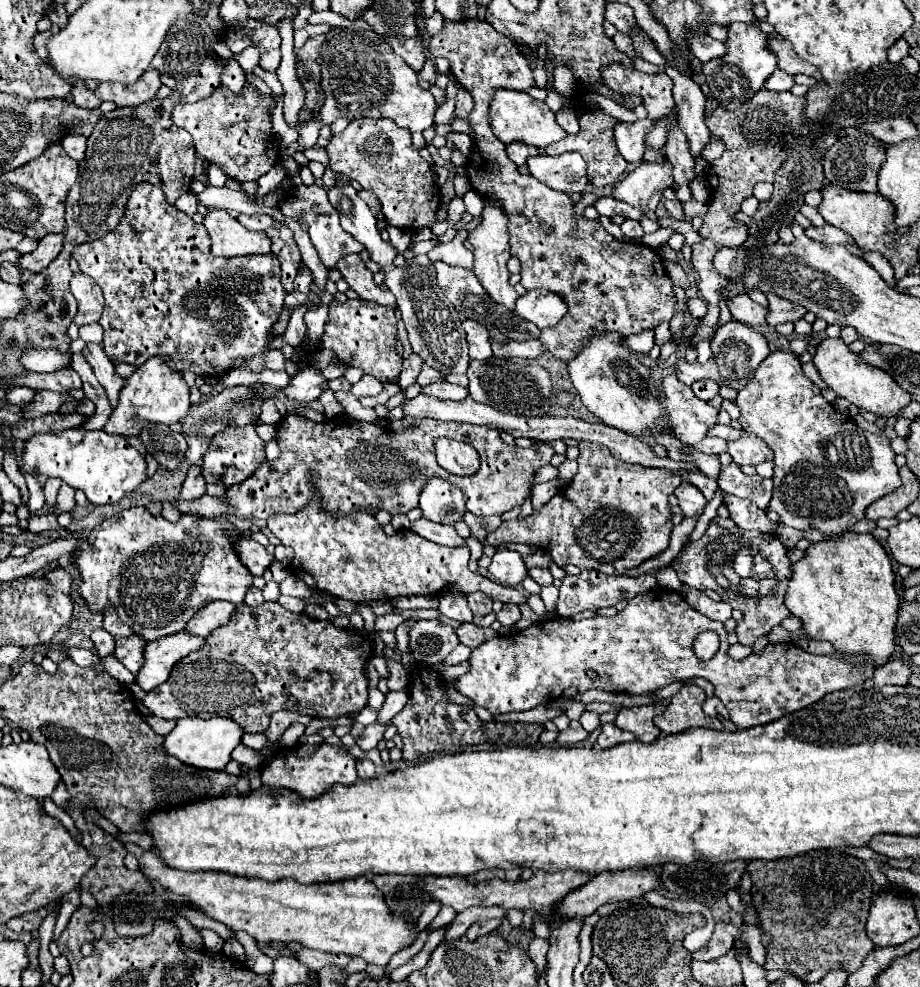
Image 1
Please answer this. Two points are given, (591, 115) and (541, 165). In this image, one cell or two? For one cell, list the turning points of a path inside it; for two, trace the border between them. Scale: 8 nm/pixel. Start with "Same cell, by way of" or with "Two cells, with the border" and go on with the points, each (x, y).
Two cells, with the border (546, 154), (562, 155), (566, 152), (578, 152), (586, 160), (586, 164), (588, 164), (589, 183)

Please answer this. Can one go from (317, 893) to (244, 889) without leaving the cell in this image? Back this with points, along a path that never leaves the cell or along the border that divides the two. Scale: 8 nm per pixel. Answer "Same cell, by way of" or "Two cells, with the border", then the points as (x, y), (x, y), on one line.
Same cell, by way of (283, 899)

